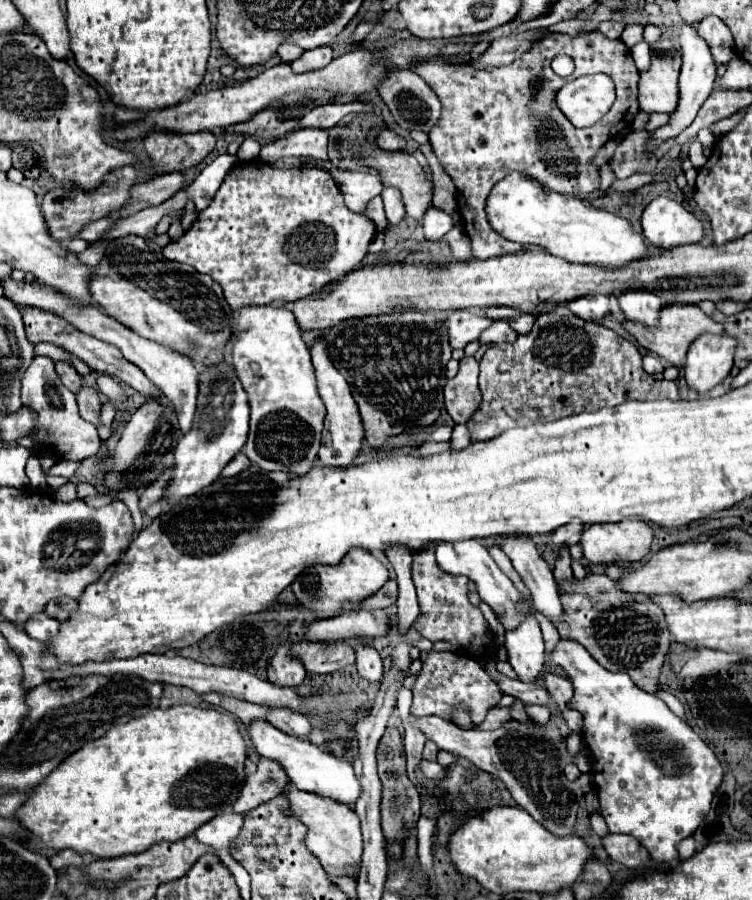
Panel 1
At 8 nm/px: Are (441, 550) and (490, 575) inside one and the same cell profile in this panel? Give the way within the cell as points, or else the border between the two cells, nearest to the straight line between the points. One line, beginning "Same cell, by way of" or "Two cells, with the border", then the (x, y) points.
Same cell, by way of (460, 565), (480, 568)

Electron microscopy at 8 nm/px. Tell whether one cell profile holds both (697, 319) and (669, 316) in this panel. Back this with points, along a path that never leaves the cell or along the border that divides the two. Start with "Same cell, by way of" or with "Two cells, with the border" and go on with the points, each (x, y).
Same cell, by way of (683, 313)

